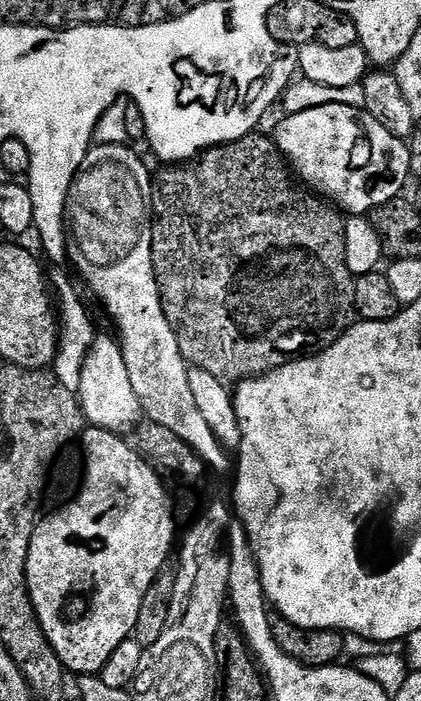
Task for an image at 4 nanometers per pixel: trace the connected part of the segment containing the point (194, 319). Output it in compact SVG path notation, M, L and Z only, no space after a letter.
M260 135L244 136L230 144L220 144L219 147L209 148L201 152L198 158L179 166L165 167L168 169L158 176L152 190L152 257L160 297L164 303L164 313L172 323L172 329L178 338L178 346L189 365L193 369L209 372L223 382L239 382L251 380L253 376L265 376L267 372L273 372L294 360L323 352L325 348L331 348L334 342L338 342L342 334L346 334L346 330L351 328L357 319L354 302L356 281L352 271L346 266L345 217L319 195L305 191L294 179L290 165L280 153L280 147L276 145L275 139L271 135Z

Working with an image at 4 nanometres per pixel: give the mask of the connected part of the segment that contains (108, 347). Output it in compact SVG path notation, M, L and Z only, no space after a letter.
M101 335L97 337L88 351L86 362L82 368L80 391L78 393L85 421L93 427L124 432L138 418L141 419L141 402L138 400L134 386L131 385L130 372L126 367L125 356L119 343Z

